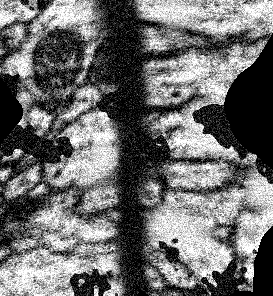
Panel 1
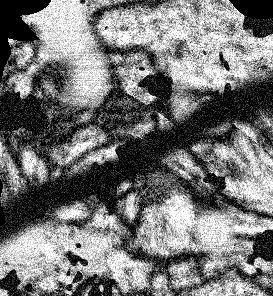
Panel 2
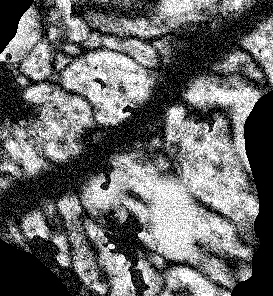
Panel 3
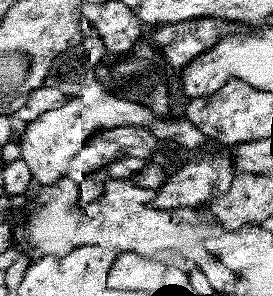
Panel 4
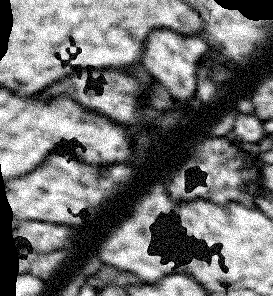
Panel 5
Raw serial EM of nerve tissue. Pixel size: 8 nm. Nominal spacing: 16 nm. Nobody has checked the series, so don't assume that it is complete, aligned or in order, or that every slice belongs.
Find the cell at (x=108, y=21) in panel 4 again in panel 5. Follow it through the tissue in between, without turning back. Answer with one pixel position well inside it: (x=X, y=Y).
(x=170, y=66)

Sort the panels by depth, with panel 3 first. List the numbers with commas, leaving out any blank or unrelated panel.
3, 5, 4, 1, 2

